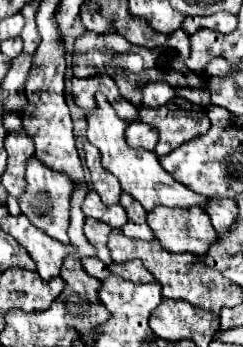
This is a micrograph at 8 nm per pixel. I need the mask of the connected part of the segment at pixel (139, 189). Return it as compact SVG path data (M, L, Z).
M96 92L96 108L94 112L86 114L86 122L88 122L88 130L86 130L86 138L90 144L94 144L100 150L102 156L102 166L112 172L118 180L120 180L120 188L124 192L128 192L130 196L134 196L146 210L152 210L156 206L170 206L170 208L190 208L190 206L206 206L206 196L192 192L190 188L182 186L180 182L176 182L158 162L154 152L142 150L142 148L130 148L126 144L126 122L122 118L118 118L118 114L114 112L114 108L110 106L110 102L106 100L106 96L102 92Z

